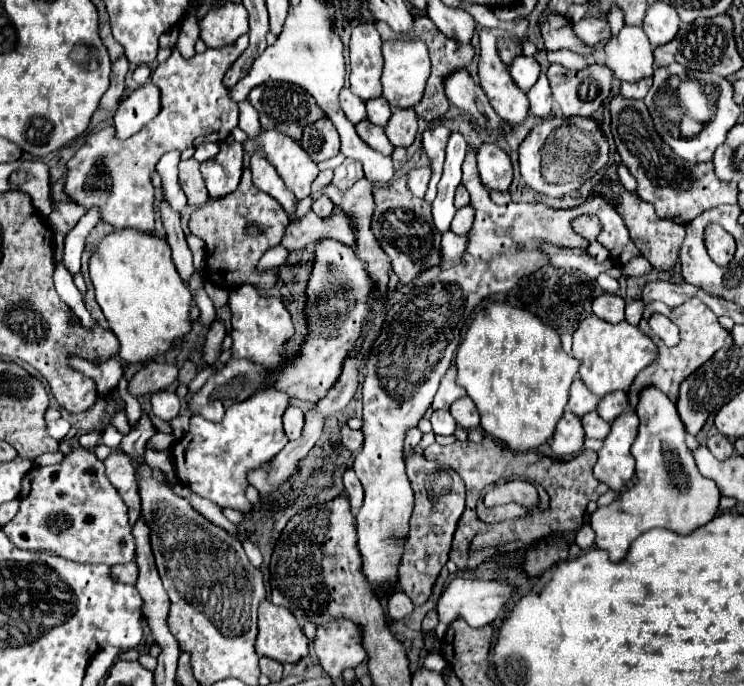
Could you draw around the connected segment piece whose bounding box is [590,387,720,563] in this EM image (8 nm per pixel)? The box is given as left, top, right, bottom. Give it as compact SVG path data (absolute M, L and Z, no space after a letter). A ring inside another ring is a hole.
M646 387L646 391L640 393L636 413L640 417L640 429L632 445L632 455L636 459L638 483L632 489L624 491L614 503L606 507L598 507L590 517L590 525L596 531L596 547L608 551L614 563L620 563L626 557L628 545L632 545L632 541L638 535L654 527L664 527L682 535L688 535L700 529L702 525L714 519L714 515L718 513L718 501L720 501L718 487L714 485L712 479L706 479L700 475L694 463L694 457L686 447L686 441L684 441L686 427L676 411L676 405L662 391L654 387ZM664 447L674 447L678 463L682 465L688 477L686 489L678 489L672 485Z

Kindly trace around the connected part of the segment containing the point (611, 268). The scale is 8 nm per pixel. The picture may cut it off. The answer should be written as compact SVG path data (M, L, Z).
M542 245L542 251L554 267L578 269L578 271L586 273L590 279L596 279L600 273L608 273L612 277L622 277L622 269L618 265L614 265L610 259L606 263L598 263L584 249L560 249L554 245Z

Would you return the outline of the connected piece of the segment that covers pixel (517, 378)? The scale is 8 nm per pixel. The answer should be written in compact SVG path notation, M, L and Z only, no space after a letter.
M488 303L482 311L474 315L466 339L460 343L456 351L456 383L466 389L468 397L476 403L482 429L504 441L514 451L528 451L546 443L564 413L568 403L570 385L578 373L580 363L562 349L560 335L550 325L542 323L534 313L512 307L510 303Z

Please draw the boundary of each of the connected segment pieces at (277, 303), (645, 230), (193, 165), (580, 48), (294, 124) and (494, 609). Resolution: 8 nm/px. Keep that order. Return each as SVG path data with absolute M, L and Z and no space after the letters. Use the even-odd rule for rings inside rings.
M246 285L236 289L230 295L230 311L232 311L232 355L236 359L248 357L256 363L266 365L268 369L278 369L282 365L284 343L294 335L292 317L284 303L276 297L262 297L254 287Z
M606 179L606 181L598 181L592 189L590 189L590 197L602 197L608 203L614 203L616 211L622 215L624 225L630 231L632 241L636 243L636 247L642 251L642 255L652 263L654 269L664 269L664 265L674 267L678 263L678 251L684 239L684 225L680 223L672 223L672 221L664 221L656 215L654 205L642 201L636 193L624 189L624 185L620 183L620 179Z
M196 159L180 161L178 169L180 169L178 181L180 181L180 187L182 187L184 195L188 197L188 205L192 205L192 207L204 205L210 197L208 197L208 191L204 187L204 181L202 181L198 161Z
M550 15L550 23L546 23L546 27L542 27L542 37L544 37L546 49L550 49L550 51L570 49L582 57L588 57L592 53L592 47L574 35L570 21L564 17L558 19L558 15Z
M268 81L250 91L250 101L254 103L256 111L260 113L260 123L264 129L276 129L292 137L294 141L300 141L302 129L310 123L316 123L324 117L324 111L316 105L314 97L292 83L280 83L280 81Z
M458 577L442 591L440 599L436 601L436 611L440 621L446 625L450 625L458 617L464 617L470 627L484 627L496 621L506 611L506 605L512 601L514 593L516 587L510 585L508 581L478 581L478 579Z

